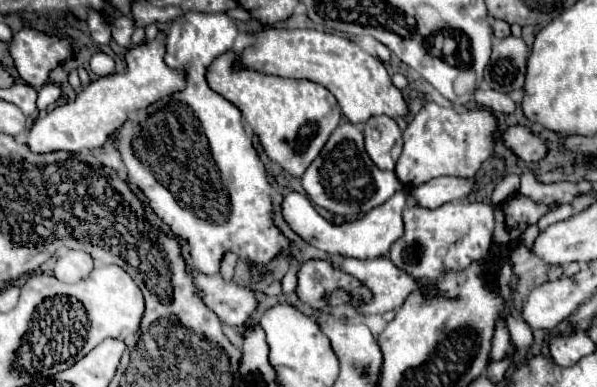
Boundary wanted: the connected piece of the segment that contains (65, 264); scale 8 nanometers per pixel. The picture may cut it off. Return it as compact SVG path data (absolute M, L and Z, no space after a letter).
M66 251L56 261L54 277L64 281L64 283L78 283L84 277L88 277L92 269L94 269L94 261L88 253L84 253L84 251Z

